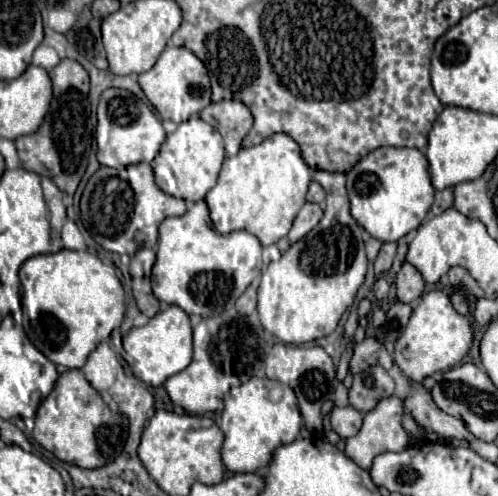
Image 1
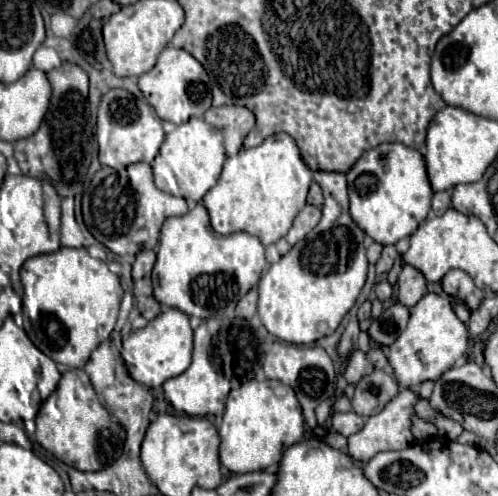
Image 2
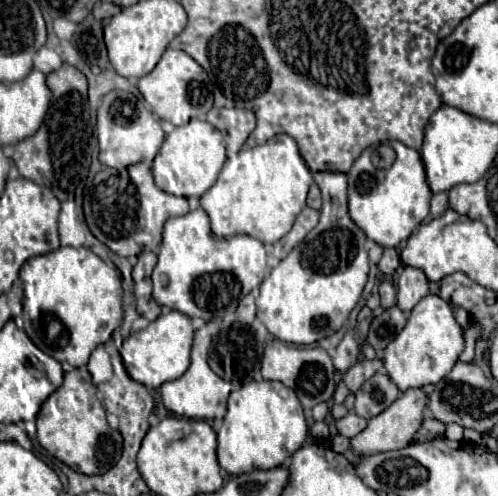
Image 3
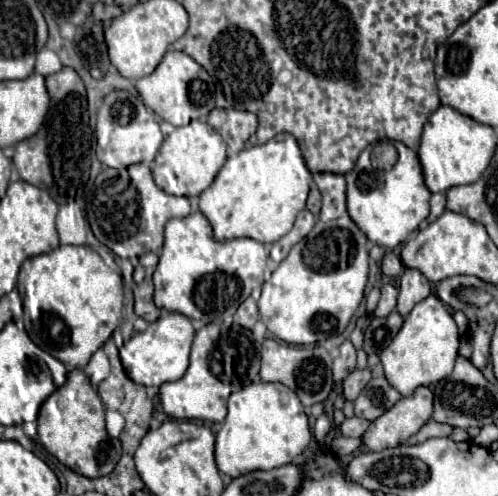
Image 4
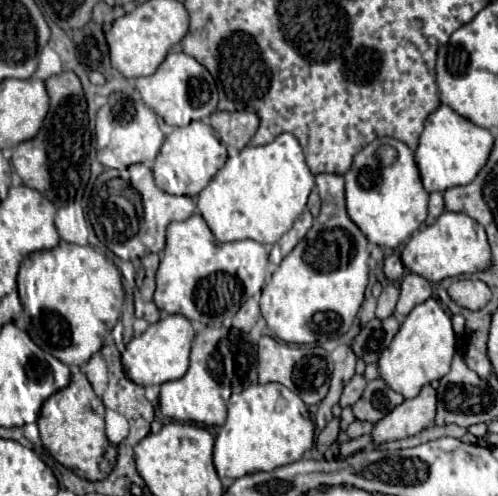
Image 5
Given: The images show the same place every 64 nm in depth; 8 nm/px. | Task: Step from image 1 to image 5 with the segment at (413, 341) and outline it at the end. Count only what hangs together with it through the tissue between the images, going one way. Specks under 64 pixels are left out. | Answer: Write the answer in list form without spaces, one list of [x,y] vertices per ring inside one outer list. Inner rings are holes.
[[[428,298],[406,316],[392,344],[380,354],[380,376],[392,390],[402,394],[404,398],[412,398],[420,392],[422,386],[432,384],[448,374],[454,352],[456,334],[452,330],[452,320],[436,298]]]

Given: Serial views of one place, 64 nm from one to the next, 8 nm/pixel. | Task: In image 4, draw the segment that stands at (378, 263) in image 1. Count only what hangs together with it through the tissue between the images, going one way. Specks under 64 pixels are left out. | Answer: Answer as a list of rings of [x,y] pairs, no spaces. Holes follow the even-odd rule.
[[[386,252],[384,258],[382,258],[380,268],[390,278],[396,278],[396,276],[400,276],[404,272],[404,264],[402,264],[402,260],[400,260],[400,256],[396,252]]]

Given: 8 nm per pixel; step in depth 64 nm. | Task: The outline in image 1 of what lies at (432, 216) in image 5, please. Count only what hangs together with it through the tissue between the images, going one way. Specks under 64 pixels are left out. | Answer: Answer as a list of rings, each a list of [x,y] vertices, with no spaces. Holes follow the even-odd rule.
[[[446,188],[446,190],[438,190],[436,192],[436,200],[432,204],[432,212],[434,214],[442,214],[444,210],[448,210],[454,202],[454,196],[452,196],[452,188]]]

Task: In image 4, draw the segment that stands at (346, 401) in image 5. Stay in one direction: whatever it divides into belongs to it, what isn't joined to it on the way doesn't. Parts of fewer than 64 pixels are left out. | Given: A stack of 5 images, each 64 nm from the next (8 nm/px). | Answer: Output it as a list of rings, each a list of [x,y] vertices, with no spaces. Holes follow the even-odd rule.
[[[364,368],[364,370],[352,370],[344,382],[342,382],[342,394],[346,400],[354,400],[362,390],[364,386],[368,384],[368,380],[372,378],[372,370],[370,368]]]

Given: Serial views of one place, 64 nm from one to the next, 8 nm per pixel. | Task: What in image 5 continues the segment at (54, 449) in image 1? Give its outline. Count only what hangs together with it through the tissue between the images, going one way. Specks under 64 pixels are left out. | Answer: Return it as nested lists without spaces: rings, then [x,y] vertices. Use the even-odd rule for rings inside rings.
[[[76,370],[66,388],[52,394],[40,410],[40,438],[44,448],[68,470],[86,480],[104,480],[116,466],[116,446],[110,444],[104,432],[104,404],[94,394],[84,372]]]

